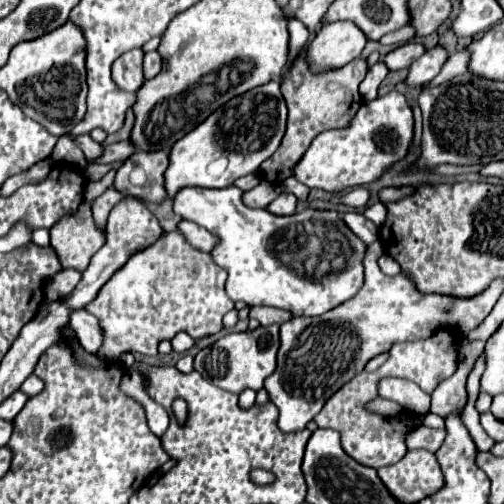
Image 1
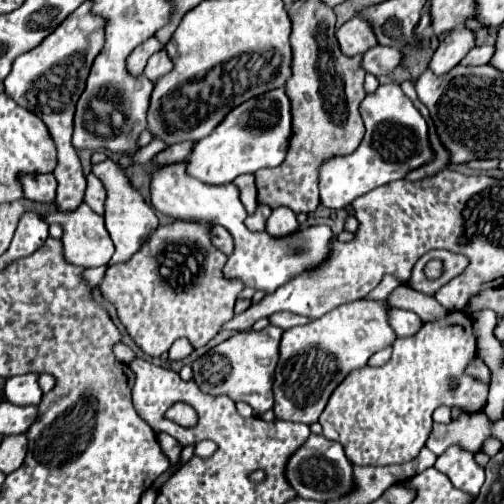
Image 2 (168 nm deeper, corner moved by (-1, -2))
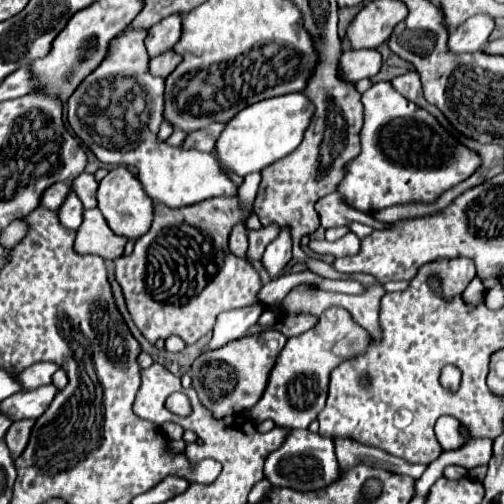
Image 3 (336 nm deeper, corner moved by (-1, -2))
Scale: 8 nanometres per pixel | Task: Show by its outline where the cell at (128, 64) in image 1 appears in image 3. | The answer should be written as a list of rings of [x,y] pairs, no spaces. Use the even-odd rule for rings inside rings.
[[[181,13],[169,15],[163,21],[155,23],[149,31],[147,31],[147,41],[145,47],[149,51],[149,57],[157,57],[169,49],[173,49],[173,45],[179,41],[181,37],[181,27],[183,27],[183,17]]]

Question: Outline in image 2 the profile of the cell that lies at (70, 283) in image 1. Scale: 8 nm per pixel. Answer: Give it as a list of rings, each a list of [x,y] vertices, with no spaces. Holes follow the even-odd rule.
[[[107,265],[96,268],[87,268],[83,273],[81,273],[81,277],[87,281],[87,285],[95,287],[95,285],[99,285],[99,283],[101,283],[101,279],[103,279],[103,275],[105,275],[107,268]]]

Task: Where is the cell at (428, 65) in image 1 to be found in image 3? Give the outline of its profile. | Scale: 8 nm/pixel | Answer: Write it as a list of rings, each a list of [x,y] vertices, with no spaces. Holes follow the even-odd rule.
[[[473,15],[469,17],[463,25],[451,31],[449,35],[449,49],[453,53],[473,53],[481,51],[487,41],[491,31],[495,29],[493,17],[487,15]]]

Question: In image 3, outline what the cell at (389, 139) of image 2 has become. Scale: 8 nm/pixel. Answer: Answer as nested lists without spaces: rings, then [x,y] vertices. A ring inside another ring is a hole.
[[[375,83],[369,91],[363,93],[365,105],[365,125],[361,131],[361,153],[347,167],[347,175],[339,185],[339,193],[359,211],[375,213],[379,209],[403,203],[435,203],[447,189],[471,177],[481,167],[479,153],[471,151],[463,143],[459,143],[441,123],[429,115],[425,109],[407,101],[399,95],[389,83]]]

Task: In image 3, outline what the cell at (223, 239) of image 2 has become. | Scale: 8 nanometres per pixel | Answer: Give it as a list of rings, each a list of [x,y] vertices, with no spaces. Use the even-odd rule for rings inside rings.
[[[235,225],[229,237],[229,249],[237,257],[245,257],[247,253],[247,227],[245,225]]]

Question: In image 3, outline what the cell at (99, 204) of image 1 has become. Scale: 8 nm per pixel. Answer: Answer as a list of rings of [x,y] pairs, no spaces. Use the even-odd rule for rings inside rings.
[[[81,173],[79,177],[73,179],[73,191],[77,193],[77,197],[81,199],[81,203],[85,205],[85,209],[97,207],[97,181],[91,173]]]

